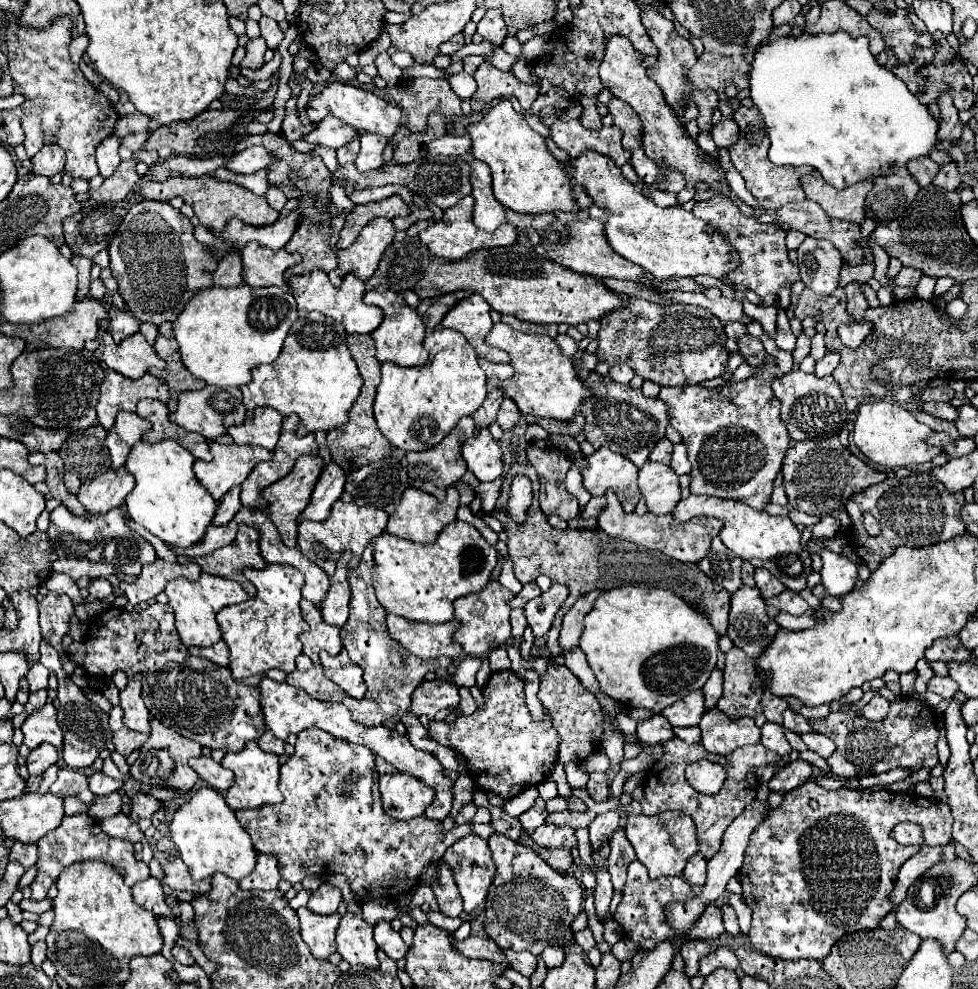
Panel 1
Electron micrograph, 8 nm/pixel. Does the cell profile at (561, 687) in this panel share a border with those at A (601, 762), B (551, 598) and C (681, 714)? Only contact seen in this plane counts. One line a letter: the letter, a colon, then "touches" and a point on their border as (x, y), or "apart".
A: touches (591, 753)
B: apart
C: apart

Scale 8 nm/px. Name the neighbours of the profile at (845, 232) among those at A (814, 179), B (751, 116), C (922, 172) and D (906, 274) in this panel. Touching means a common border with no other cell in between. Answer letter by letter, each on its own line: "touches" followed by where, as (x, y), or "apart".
A: touches (827, 214)
B: touches (789, 202)
C: apart
D: apart

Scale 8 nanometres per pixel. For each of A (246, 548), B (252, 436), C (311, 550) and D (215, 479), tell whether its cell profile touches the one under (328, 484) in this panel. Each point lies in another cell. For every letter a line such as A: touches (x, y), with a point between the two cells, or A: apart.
A: apart
B: apart
C: touches (321, 520)
D: apart

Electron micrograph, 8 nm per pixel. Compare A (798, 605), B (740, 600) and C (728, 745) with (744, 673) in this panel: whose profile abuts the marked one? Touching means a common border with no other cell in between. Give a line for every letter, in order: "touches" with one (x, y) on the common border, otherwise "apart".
A: apart
B: touches (744, 652)
C: touches (732, 717)

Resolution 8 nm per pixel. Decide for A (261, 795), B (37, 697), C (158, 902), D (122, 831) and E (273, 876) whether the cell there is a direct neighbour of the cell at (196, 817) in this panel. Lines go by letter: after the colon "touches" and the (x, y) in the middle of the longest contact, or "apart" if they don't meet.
A: touches (227, 803)
B: apart
C: apart
D: apart
E: touches (252, 870)

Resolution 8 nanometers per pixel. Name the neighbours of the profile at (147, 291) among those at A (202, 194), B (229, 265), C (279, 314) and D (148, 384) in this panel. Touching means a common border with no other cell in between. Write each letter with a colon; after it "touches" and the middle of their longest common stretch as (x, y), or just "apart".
A: touches (155, 199)
B: touches (213, 271)
C: touches (189, 299)
D: apart

